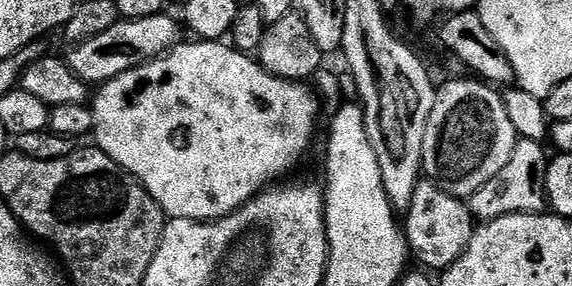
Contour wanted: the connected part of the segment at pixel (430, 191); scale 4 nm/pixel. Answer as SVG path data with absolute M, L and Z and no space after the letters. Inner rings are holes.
M428 178L422 179L421 183L415 186L411 206L403 216L403 231L412 259L416 263L418 260L422 264L418 264L422 269L450 268L467 250L474 227L475 221L464 199L447 194Z

